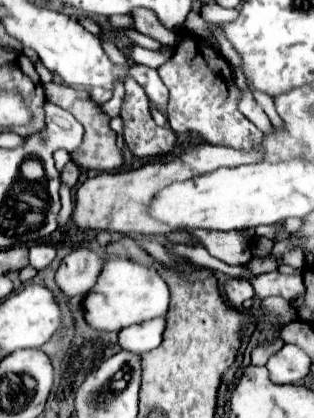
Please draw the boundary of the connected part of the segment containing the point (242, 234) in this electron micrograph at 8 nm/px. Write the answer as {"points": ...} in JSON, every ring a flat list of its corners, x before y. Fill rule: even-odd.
{"points":[[188,230,198,242,218,260,226,264,248,264,252,258,248,238,254,235,250,230,232,230,227,232,215,230]]}

